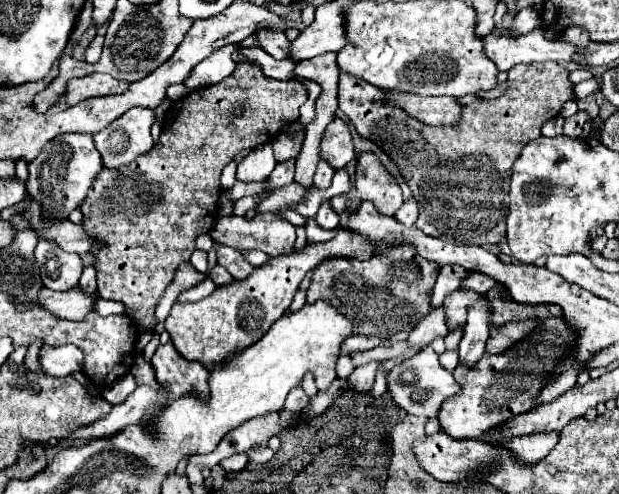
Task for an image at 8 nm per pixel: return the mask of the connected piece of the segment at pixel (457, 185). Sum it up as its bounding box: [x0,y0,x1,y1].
[339,60,575,244]

